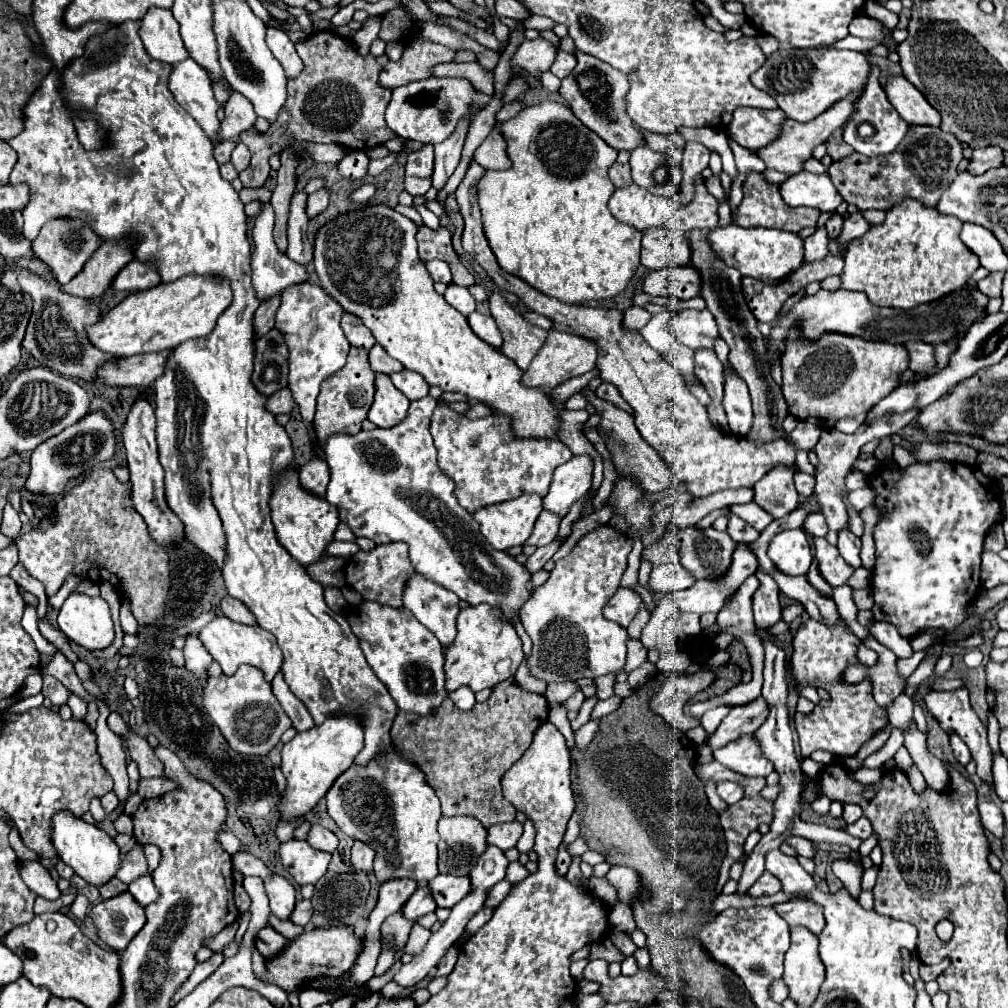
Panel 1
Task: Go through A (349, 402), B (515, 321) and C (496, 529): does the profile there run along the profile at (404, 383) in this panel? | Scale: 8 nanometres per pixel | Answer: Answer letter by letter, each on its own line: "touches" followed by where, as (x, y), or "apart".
A: apart
B: apart
C: apart

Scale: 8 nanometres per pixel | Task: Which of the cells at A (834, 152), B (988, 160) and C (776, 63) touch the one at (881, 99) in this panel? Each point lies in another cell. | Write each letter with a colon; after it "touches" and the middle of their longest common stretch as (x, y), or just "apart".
A: touches (847, 143)
B: apart
C: touches (865, 85)

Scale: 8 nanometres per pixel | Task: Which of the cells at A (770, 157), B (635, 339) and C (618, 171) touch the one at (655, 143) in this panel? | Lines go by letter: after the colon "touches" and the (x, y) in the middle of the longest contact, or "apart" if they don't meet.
A: apart
B: apart
C: apart

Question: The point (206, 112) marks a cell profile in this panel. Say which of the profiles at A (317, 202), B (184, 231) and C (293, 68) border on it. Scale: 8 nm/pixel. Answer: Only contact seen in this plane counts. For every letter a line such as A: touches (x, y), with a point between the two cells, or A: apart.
A: apart
B: touches (185, 109)
C: apart

